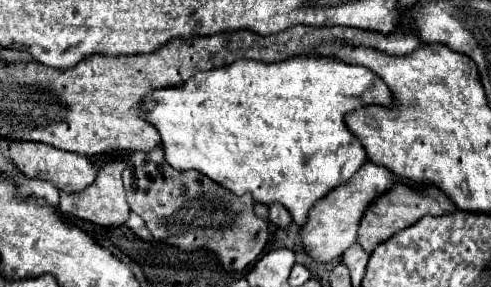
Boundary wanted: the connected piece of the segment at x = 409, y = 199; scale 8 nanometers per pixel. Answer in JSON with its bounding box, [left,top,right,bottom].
[357,183,455,253]

